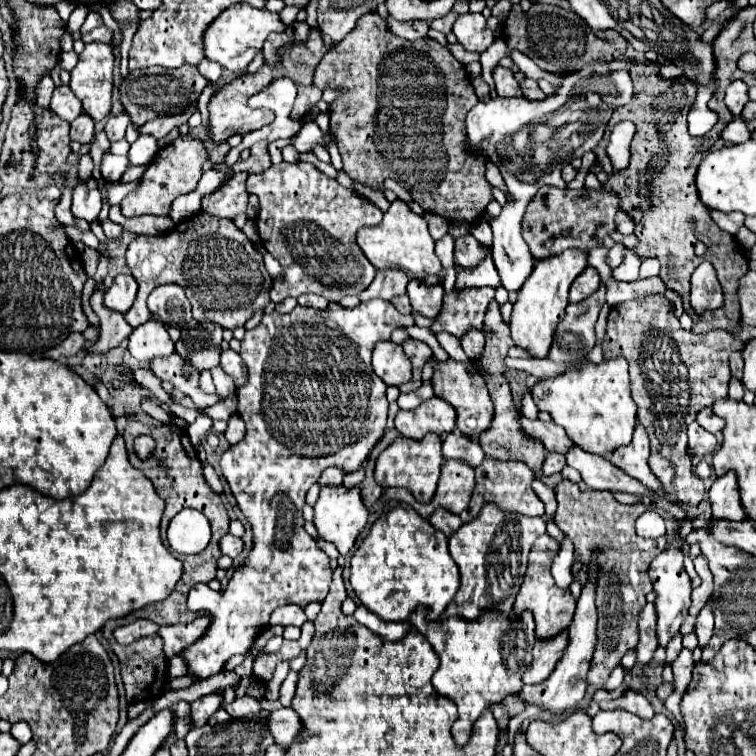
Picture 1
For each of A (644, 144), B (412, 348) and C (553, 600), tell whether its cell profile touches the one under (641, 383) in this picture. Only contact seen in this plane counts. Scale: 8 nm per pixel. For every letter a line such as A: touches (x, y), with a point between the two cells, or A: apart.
A: touches (721, 329)
B: apart
C: apart

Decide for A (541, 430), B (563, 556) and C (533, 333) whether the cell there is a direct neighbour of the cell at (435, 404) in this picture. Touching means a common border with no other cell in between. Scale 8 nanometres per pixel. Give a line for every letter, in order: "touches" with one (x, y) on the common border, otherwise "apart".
A: apart
B: apart
C: apart

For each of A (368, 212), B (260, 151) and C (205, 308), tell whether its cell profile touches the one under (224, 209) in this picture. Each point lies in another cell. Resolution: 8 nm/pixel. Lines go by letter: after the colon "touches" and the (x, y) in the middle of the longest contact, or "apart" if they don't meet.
A: touches (245, 185)
B: touches (241, 172)
C: touches (216, 216)

